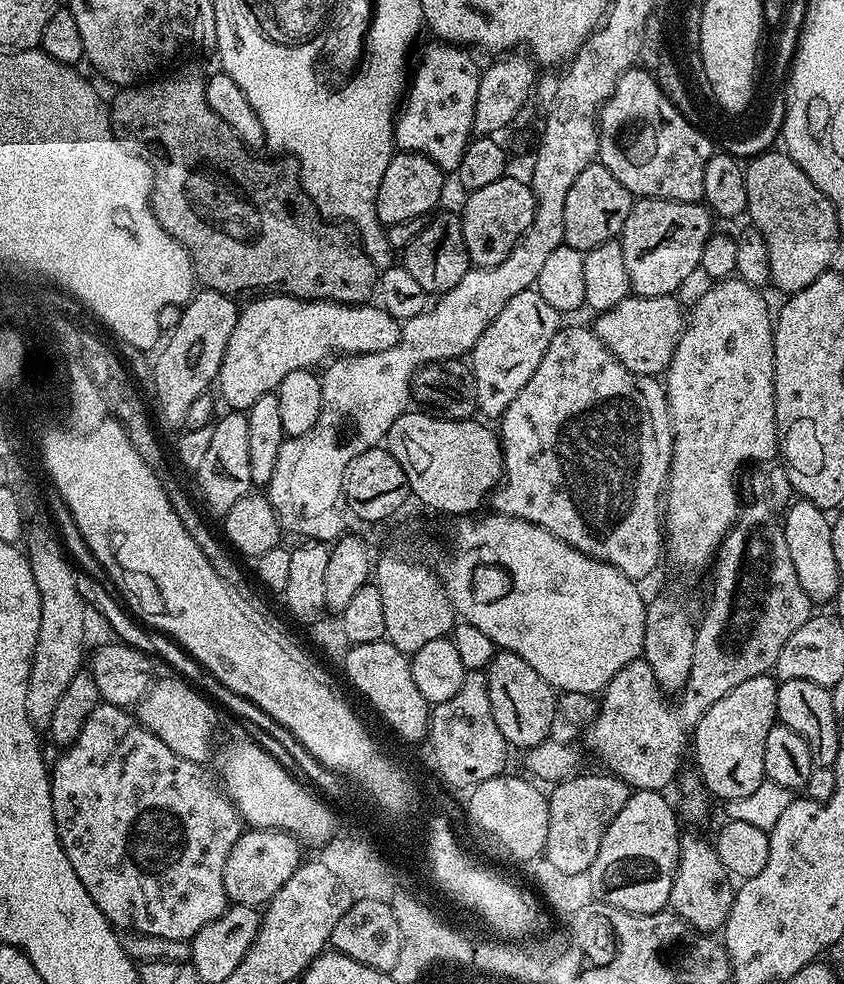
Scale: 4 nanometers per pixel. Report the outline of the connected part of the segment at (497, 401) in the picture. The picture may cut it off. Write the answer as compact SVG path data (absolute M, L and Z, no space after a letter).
M529 290L514 294L514 298L502 306L502 314L482 330L482 336L470 353L472 377L476 383L476 406L481 417L503 416L506 406L518 398L518 390L530 382L534 370L538 370L538 362L542 362L542 354L546 354L546 346L550 346L554 334L560 331L560 320L561 312L548 305L542 294Z

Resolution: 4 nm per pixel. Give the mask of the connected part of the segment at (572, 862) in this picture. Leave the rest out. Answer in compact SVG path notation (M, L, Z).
M603 771L589 776L577 774L569 780L559 781L548 797L548 829L543 853L550 858L556 869L576 875L587 873L588 867L598 858L598 846L602 846L602 834L618 818L618 810L626 806L630 795L627 782Z

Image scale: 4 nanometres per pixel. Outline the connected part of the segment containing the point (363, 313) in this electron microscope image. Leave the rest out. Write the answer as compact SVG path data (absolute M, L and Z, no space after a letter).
M264 294L259 298L261 300L240 308L240 317L222 358L219 395L222 400L224 395L227 407L232 410L252 408L258 398L275 392L282 378L294 370L315 369L316 364L323 365L333 354L390 350L390 346L400 341L401 321L372 302L337 304L330 300L300 300L283 294Z

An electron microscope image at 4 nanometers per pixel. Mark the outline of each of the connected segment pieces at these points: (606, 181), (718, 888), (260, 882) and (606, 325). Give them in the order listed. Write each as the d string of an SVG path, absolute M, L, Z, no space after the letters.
M594 162L574 178L574 186L570 186L570 194L566 194L566 211L564 227L564 243L574 250L585 253L594 250L594 246L602 246L602 242L615 240L626 226L626 218L634 203L632 193L606 170L603 164Z
M685 831L680 837L680 861L670 886L668 908L697 932L716 934L723 929L730 914L733 895L733 881L722 866L713 841L703 840L696 832Z
M248 828L241 831L238 842L234 842L234 850L230 850L230 858L226 858L224 885L229 901L233 905L245 904L252 908L267 905L274 894L286 886L290 874L298 870L302 863L300 848L301 841L276 828Z
M630 294L618 306L595 317L594 331L598 338L615 354L618 362L634 374L659 377L667 369L676 349L678 338L684 332L686 312L680 309L675 295L637 296Z

